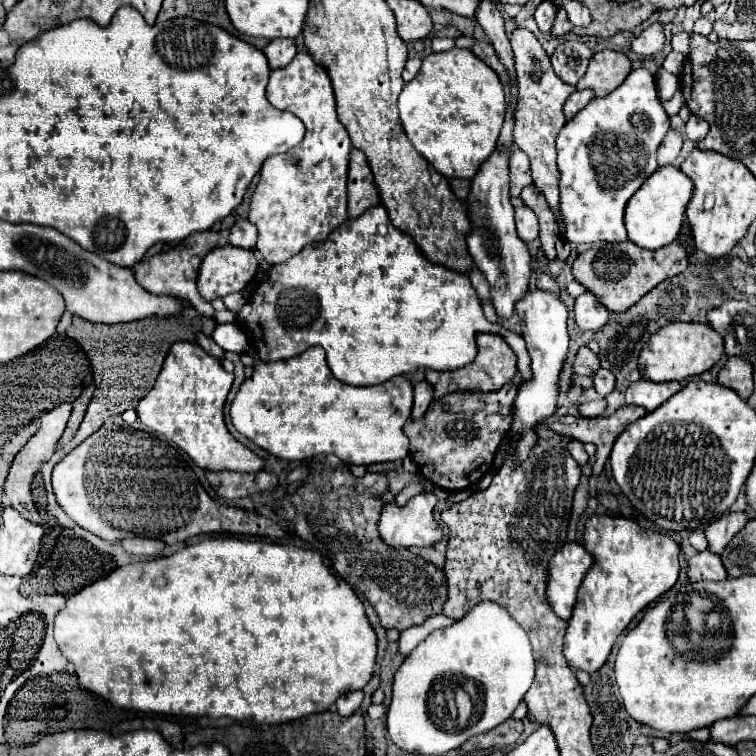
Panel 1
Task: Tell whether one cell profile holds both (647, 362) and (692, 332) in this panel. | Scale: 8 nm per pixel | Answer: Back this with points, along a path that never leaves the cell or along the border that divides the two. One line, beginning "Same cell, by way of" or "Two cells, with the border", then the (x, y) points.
Same cell, by way of (686, 351)

